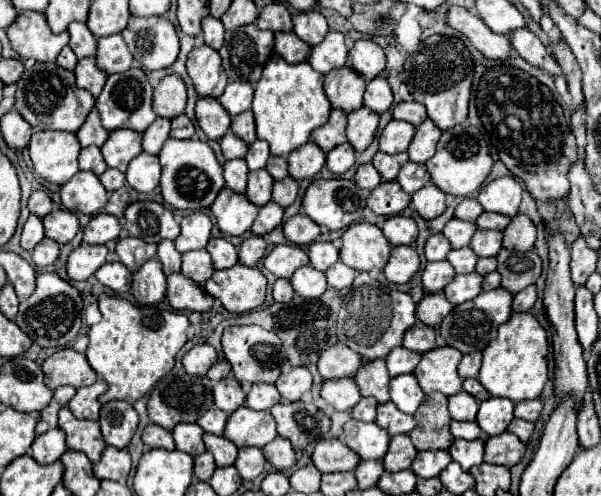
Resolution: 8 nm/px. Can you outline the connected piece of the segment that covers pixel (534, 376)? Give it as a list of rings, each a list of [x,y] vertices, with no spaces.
[[[513,312],[511,318],[499,326],[497,338],[483,350],[479,382],[491,396],[509,398],[511,402],[539,398],[549,374],[547,356],[549,356],[547,332],[541,328],[537,318],[529,312],[523,314]]]

